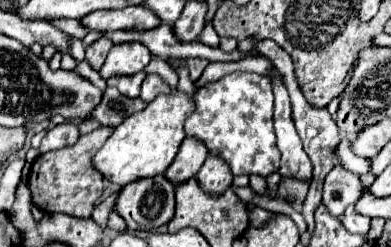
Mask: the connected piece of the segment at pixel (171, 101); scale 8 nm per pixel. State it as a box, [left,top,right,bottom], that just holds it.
[94,88,196,186]

